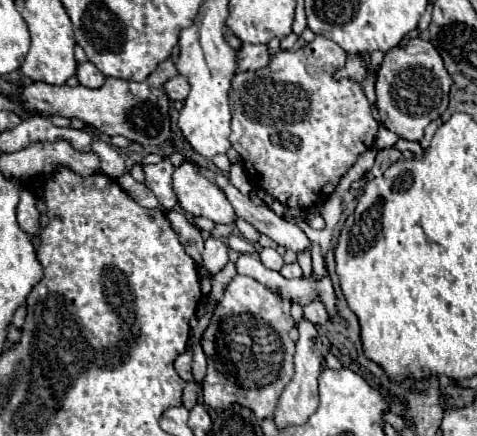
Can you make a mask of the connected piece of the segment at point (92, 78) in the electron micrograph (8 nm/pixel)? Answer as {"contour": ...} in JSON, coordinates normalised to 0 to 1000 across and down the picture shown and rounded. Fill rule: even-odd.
{"contour":[[[184,140],[164,149],[159,177],[164,177],[168,195],[176,195],[176,200],[197,200],[197,204],[214,200],[218,186],[222,186],[222,177],[218,177],[218,172],[214,172],[214,167],[193,149],[193,144],[184,144]]]}

